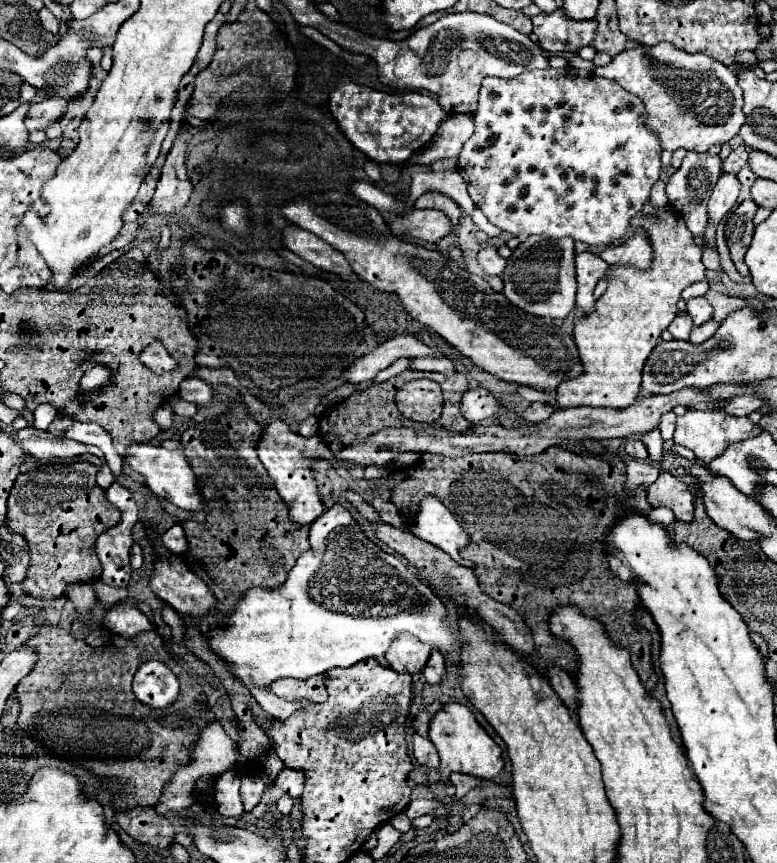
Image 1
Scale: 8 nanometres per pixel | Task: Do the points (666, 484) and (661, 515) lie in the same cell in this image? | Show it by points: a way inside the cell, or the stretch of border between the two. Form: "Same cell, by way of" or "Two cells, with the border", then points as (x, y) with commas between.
Two cells, with the border (651, 506), (664, 506), (668, 509), (671, 509), (674, 512), (675, 520)

